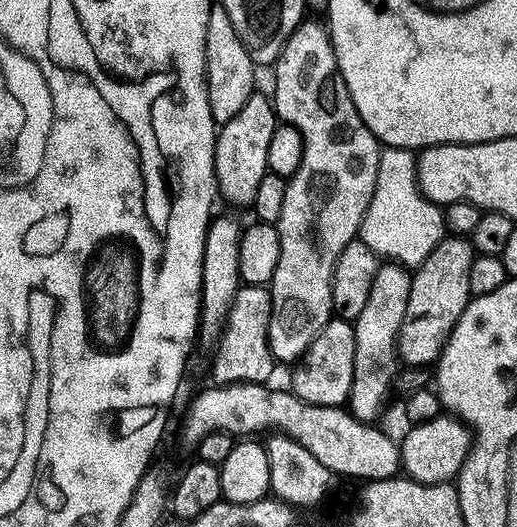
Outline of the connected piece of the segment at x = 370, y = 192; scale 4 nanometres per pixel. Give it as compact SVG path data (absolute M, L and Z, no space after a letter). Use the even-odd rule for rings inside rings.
M304 20L293 32L285 52L273 67L275 94L273 103L280 123L297 128L305 144L305 156L301 168L286 183L283 207L279 210L277 225L281 236L281 264L277 264L277 276L269 287L273 300L273 316L269 330L271 357L276 363L295 364L315 343L315 337L333 320L333 280L341 252L360 237L363 221L375 195L379 175L381 143L375 133L361 120L353 104L353 96L339 71L339 61L331 43L331 32L326 25Z

